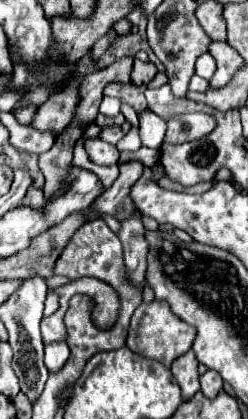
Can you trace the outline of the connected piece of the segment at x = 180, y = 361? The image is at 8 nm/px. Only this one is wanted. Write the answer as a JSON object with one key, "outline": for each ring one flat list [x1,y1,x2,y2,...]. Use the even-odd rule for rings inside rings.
{"outline":[[186,352,184,356,176,358,172,364,172,374,176,378,176,382,182,388,182,398,190,400,198,390,200,390,200,382,198,382,198,360,194,356,194,352]]}

